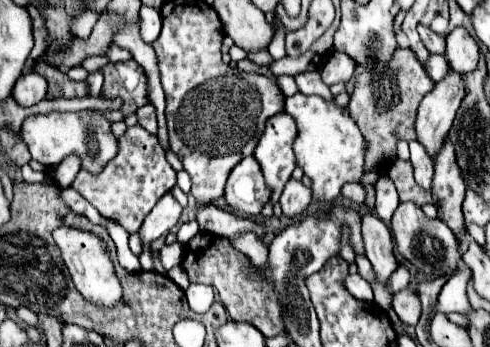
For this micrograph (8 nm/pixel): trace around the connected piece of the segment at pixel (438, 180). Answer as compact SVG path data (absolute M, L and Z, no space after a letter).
M447 140L441 152L435 156L435 176L433 176L433 198L439 210L439 220L443 220L455 234L461 244L461 236L465 234L465 220L461 212L461 204L465 200L465 182L463 174L455 162L455 150Z

